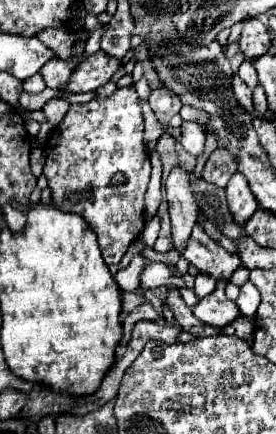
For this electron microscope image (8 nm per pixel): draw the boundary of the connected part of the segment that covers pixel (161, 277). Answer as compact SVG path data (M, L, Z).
M153 261L147 263L147 267L143 269L143 275L141 275L141 287L155 289L155 287L171 284L179 289L186 287L183 278L173 275L165 263L153 263Z

